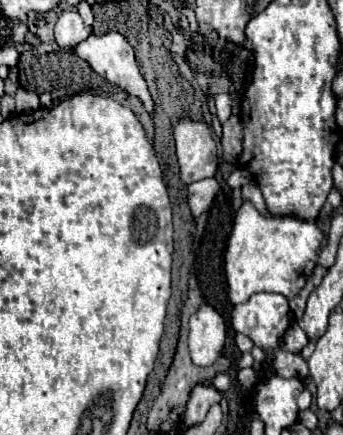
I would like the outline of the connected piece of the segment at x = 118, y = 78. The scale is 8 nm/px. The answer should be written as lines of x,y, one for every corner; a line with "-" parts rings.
108,32
108,34
102,34
102,36
88,36
84,42
80,42
76,46
76,56
80,56
82,60
86,60
102,78
106,78
108,82
112,84
118,84
122,86
128,94
132,96
138,96
140,102
144,104
144,108
148,112
154,110
154,102
152,102
152,96
148,92
148,86
146,86
146,80
142,78
138,66
136,66
136,60
134,60
134,50
132,46
128,44
128,40
120,34
120,32

